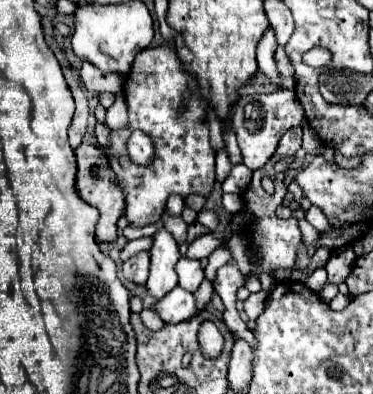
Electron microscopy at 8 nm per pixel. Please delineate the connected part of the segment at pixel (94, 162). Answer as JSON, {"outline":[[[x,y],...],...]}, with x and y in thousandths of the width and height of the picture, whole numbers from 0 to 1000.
{"outline":[[[223,358],[206,378],[206,419],[212,419],[212,439],[206,439],[206,490],[217,495],[217,505],[228,505],[239,520],[260,525],[271,551],[260,561],[260,612],[308,612],[314,602],[314,556],[330,546],[335,530],[335,510],[330,510],[330,485],[314,470],[314,449],[292,419],[292,404],[276,393],[276,383],[233,358]]]}

